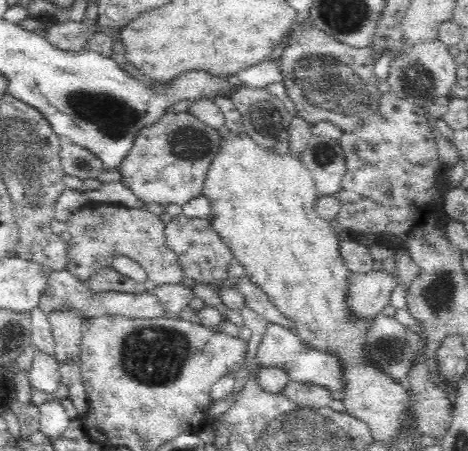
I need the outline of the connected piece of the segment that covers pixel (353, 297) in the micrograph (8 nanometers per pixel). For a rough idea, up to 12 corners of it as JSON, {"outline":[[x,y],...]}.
{"outline":[[350,271],[347,319],[374,319],[390,302],[395,274]]}

